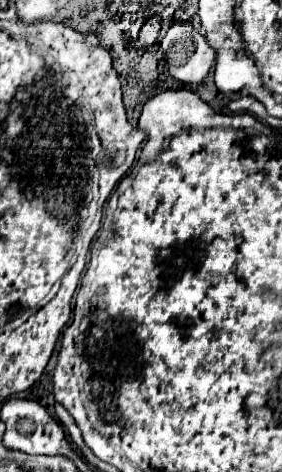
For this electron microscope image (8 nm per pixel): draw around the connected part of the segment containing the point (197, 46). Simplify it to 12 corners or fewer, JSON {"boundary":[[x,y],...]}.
{"boundary":[[169,27],[161,49],[171,77],[199,85],[215,61],[205,37]]}

